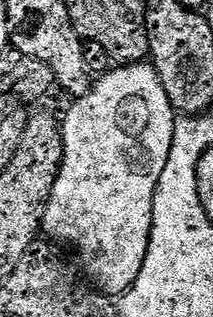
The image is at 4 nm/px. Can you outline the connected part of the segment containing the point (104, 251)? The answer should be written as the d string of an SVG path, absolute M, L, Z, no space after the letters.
M132 63L120 67L110 68L104 76L100 78L89 90L85 97L80 97L72 102L73 106L65 113L65 118L60 118L61 146L63 155L61 156L61 166L57 172L55 183L51 187L49 202L45 204L45 216L43 218L43 233L45 237L55 239L57 245L69 248L79 261L84 261L86 270L97 277L97 285L101 289L109 289L109 293L126 293L139 279L139 271L143 267L143 259L149 246L149 236L153 226L153 200L155 199L155 187L159 183L159 175L163 175L163 167L167 167L167 155L171 155L171 143L173 142L173 132L177 126L175 120L175 110L167 99L167 91L163 91L163 83L159 79L156 69L152 64Z

